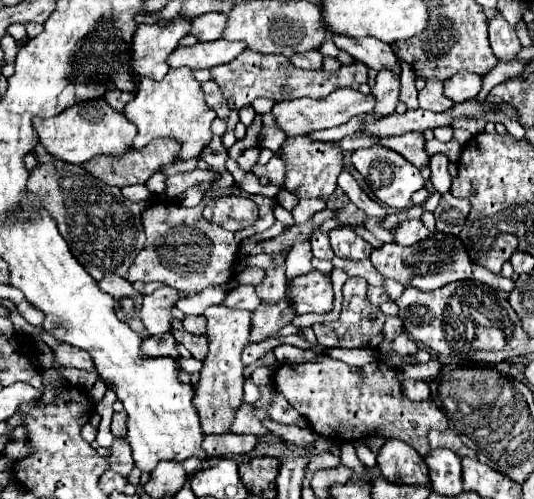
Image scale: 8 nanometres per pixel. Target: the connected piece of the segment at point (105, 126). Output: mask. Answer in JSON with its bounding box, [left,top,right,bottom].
[32,99,136,165]

